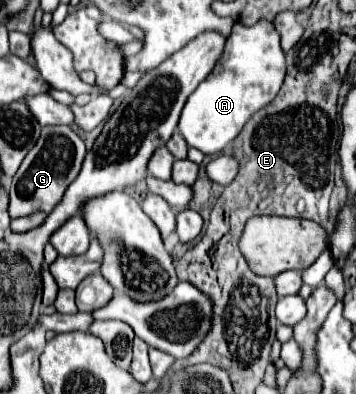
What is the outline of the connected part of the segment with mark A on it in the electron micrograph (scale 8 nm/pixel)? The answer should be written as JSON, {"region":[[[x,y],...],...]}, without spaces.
{"region":[[[261,20],[253,26],[235,24],[231,36],[227,38],[223,58],[183,106],[177,128],[187,146],[197,148],[203,154],[221,152],[237,138],[245,122],[277,96],[283,76],[285,52],[281,50],[275,26],[267,20]]]}

